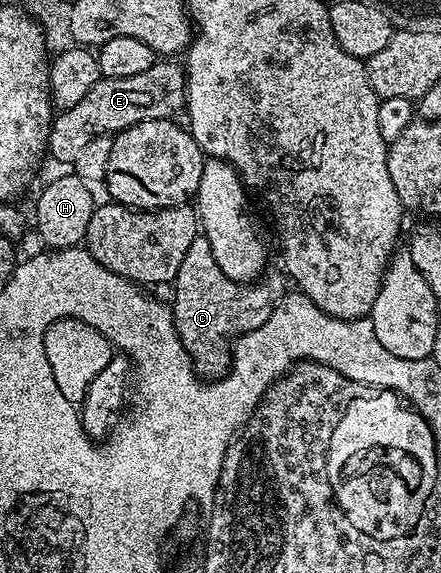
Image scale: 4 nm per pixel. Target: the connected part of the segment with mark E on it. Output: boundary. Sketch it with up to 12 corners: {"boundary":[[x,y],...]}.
{"boundary":[[155,60],[102,77],[50,123],[49,156],[183,112],[186,74]]}

